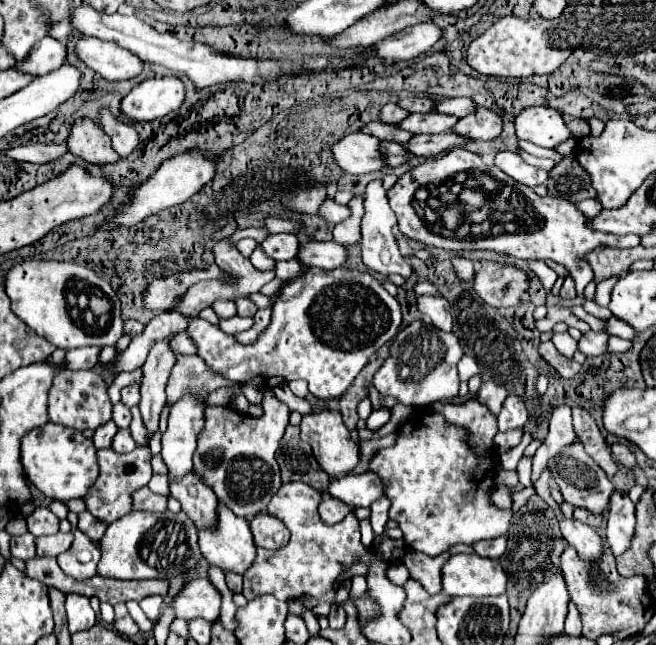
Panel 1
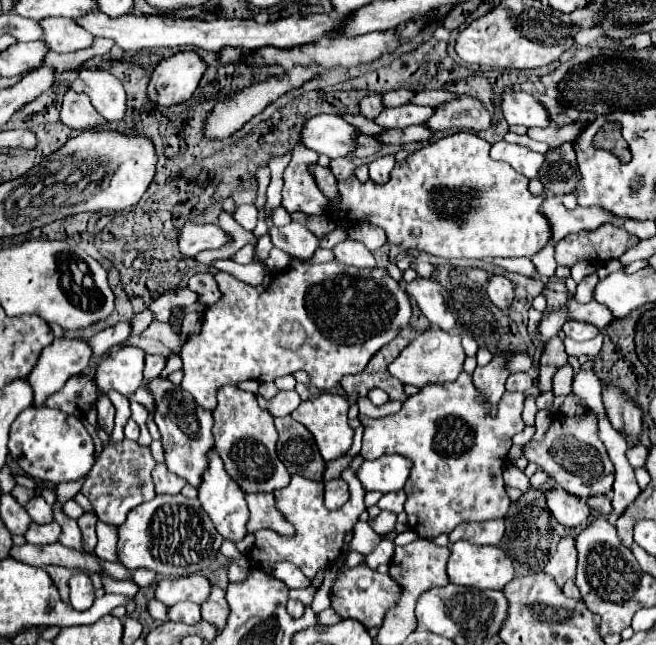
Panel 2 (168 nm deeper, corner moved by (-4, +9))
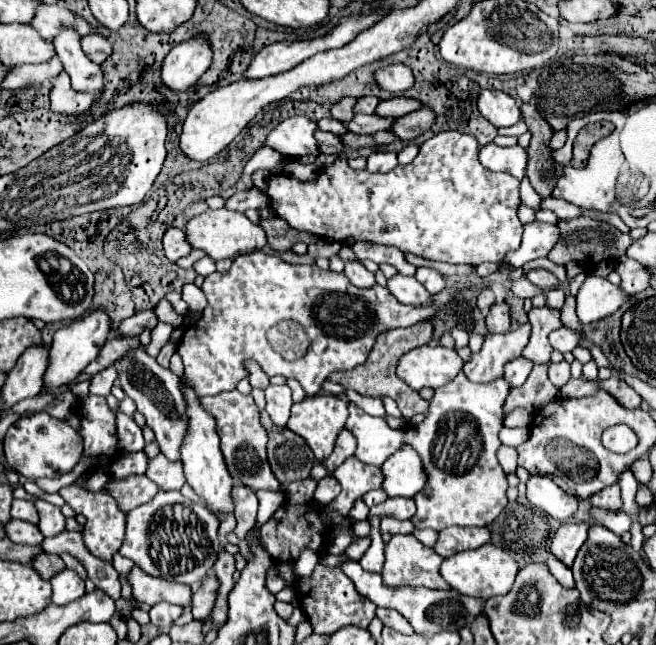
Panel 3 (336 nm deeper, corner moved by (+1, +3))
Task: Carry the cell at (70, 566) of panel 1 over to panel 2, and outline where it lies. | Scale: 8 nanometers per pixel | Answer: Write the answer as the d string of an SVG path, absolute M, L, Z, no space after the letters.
M59 502L53 504L53 520L61 526L59 542L61 542L63 546L69 546L69 548L81 550L81 532L79 532L77 520L69 518L69 516L61 510L61 504L59 504Z

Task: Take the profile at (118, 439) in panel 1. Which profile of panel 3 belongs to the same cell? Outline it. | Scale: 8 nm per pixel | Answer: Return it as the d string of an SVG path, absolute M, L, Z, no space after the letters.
M122 412L118 416L118 448L122 452L138 452L144 448L142 430L136 426L132 416L126 416Z

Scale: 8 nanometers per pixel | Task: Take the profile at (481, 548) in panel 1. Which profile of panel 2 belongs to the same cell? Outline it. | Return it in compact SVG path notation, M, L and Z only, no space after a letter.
M487 520L483 524L479 522L471 522L471 524L459 524L459 528L455 528L449 534L449 542L457 542L457 540L467 540L471 544L499 544L501 538L505 534L505 524L503 520Z

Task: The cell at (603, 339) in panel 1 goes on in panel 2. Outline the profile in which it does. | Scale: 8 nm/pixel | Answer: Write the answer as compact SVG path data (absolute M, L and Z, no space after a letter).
M567 322L563 326L563 332L567 338L573 338L577 342L585 342L585 340L591 340L599 334L599 330L591 324L583 324L583 322Z

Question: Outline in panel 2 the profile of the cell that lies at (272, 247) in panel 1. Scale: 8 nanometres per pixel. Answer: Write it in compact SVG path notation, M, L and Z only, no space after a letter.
M291 222L281 228L271 226L269 236L271 236L273 246L277 246L301 260L311 260L319 248L319 238L297 222Z

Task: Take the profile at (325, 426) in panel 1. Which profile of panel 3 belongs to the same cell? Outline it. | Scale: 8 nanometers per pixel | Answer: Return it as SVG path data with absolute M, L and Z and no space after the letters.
M318 394L318 396L306 398L298 404L294 404L292 406L292 416L290 416L286 426L292 432L296 432L298 436L302 436L306 440L306 444L312 448L316 460L322 462L324 458L328 458L332 454L336 438L338 438L340 430L344 428L346 418L348 418L348 398L332 396L332 394Z

